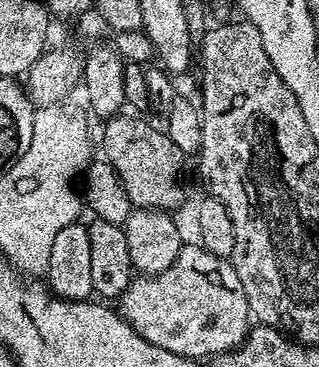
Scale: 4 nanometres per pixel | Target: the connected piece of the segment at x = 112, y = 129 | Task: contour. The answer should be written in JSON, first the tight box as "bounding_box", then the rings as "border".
{"bounding_box":[103,112,185,212],"border":[[[120,112],[114,117],[108,117],[103,126],[103,150],[105,161],[113,164],[117,176],[127,191],[131,203],[140,209],[158,209],[163,212],[171,212],[177,209],[184,200],[183,190],[179,184],[179,177],[183,174],[183,162],[185,155],[179,151],[177,144],[169,140],[169,136],[159,127],[150,126],[139,118],[130,118],[127,112]]]}

